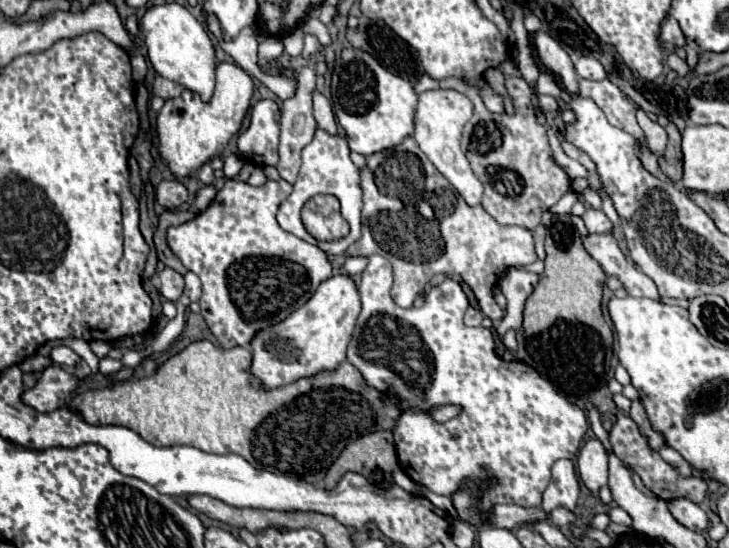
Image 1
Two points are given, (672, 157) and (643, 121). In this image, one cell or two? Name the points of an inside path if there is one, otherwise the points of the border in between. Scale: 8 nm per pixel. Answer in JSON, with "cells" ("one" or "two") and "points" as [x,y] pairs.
{"cells":"two","points":[[659,156],[664,154],[664,151],[666,150],[666,147],[668,145],[668,133],[665,130],[665,128]]}

